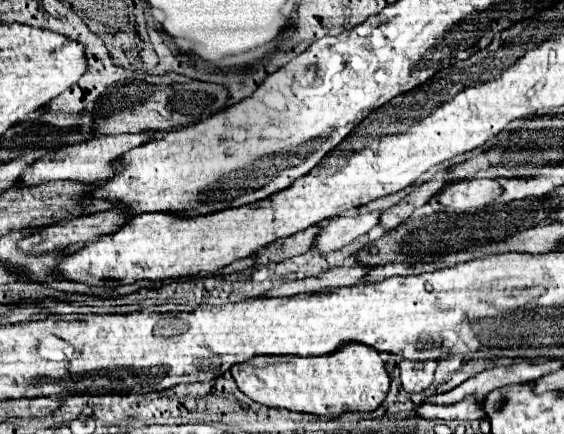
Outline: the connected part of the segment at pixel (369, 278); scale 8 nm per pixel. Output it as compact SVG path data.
M387 264L387 266L375 266L367 276L365 276L365 282L379 282L379 280L385 280L385 278L391 278L391 276L399 276L399 272L395 272L395 264Z

